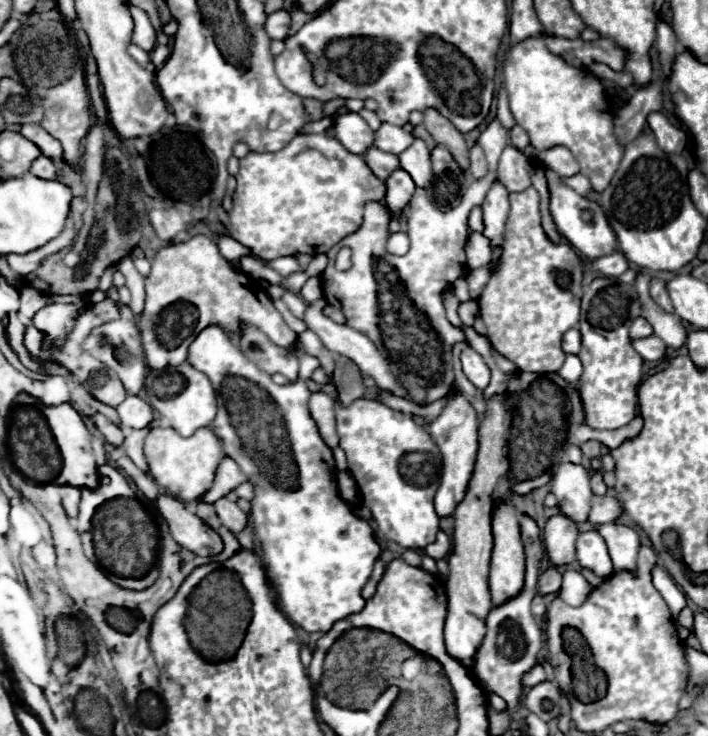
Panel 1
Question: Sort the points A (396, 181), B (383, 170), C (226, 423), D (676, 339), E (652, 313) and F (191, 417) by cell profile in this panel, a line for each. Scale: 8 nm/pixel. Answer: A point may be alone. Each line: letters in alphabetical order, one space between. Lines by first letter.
A
B
C
D E
F

